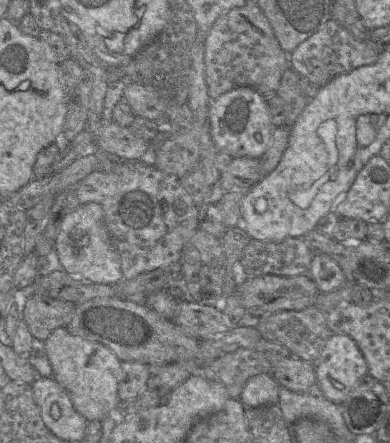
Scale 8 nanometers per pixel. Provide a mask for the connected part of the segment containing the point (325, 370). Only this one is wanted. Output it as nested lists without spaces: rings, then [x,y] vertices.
[[[342,333],[330,336],[314,367],[321,391],[338,404],[368,375],[368,365],[356,342]]]

